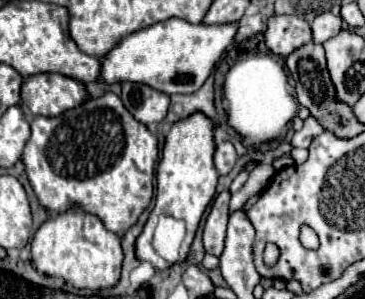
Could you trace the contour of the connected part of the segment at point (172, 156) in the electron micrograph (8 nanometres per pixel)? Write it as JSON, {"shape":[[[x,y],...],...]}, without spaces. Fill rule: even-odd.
{"shape":[[[193,112],[187,118],[177,120],[169,134],[165,136],[165,146],[163,146],[163,154],[161,160],[157,164],[157,196],[155,196],[155,208],[149,214],[149,220],[141,232],[141,236],[137,238],[137,258],[139,260],[147,260],[151,262],[157,270],[169,268],[169,264],[153,250],[153,230],[157,226],[157,218],[159,214],[167,212],[175,218],[183,218],[187,222],[187,236],[185,242],[181,246],[181,262],[185,260],[189,246],[195,238],[195,230],[199,226],[199,220],[205,212],[205,208],[209,206],[209,202],[215,198],[215,188],[217,188],[217,168],[213,162],[213,154],[215,154],[215,140],[213,140],[213,132],[215,132],[215,122],[211,118],[207,118],[203,112]]]}

